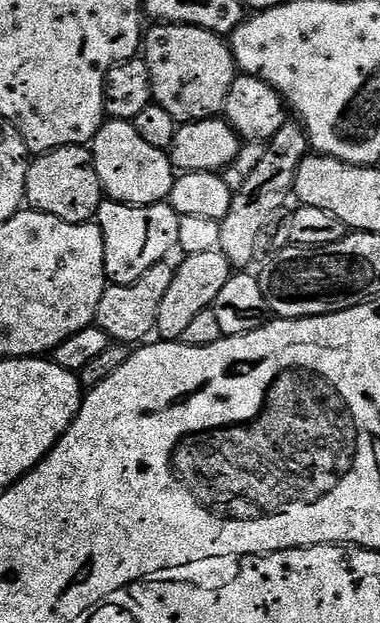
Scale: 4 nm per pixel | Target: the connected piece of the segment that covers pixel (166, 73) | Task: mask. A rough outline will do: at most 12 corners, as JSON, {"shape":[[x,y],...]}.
{"shape":[[153,23],[155,104],[178,123],[224,114],[239,75],[226,38]]}

